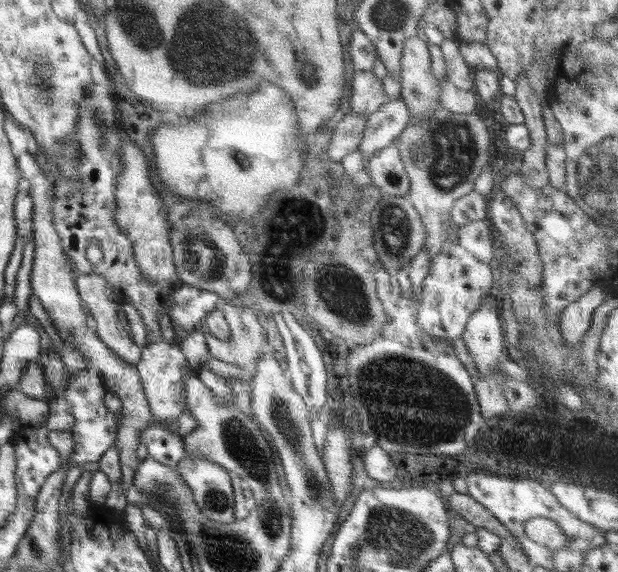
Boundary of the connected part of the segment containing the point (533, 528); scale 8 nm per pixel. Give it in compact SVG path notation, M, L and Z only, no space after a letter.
M534 517L525 522L524 532L529 539L540 543L543 547L551 551L565 549L568 539L563 530L548 517Z

